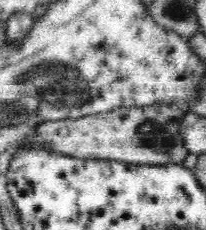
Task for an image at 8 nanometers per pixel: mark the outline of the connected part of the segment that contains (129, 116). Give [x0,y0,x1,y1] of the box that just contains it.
[17,104,190,167]

